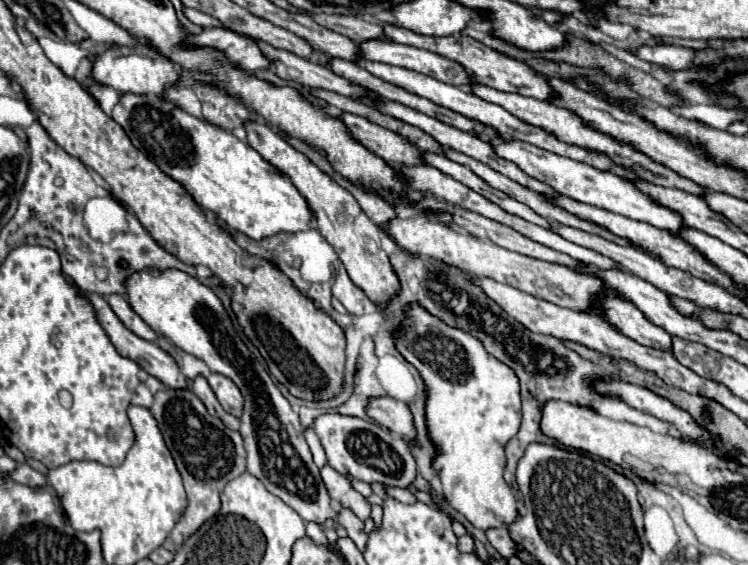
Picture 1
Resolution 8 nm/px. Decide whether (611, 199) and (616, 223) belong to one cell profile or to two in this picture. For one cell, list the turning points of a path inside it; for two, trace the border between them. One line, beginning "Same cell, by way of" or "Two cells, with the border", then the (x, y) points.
Two cells, with the border (572, 198), (604, 210), (610, 210), (610, 212), (616, 214), (622, 214), (622, 216), (632, 218), (632, 220), (647, 222), (656, 228)

